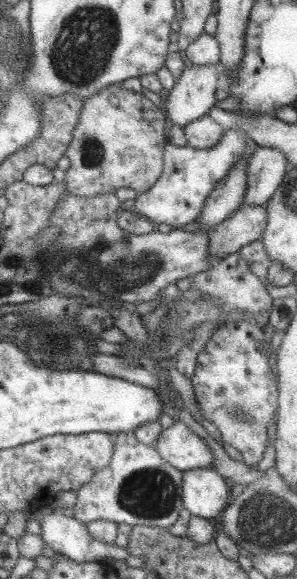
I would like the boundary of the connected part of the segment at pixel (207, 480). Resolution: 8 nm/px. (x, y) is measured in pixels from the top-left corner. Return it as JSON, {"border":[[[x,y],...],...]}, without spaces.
{"border":[[[213,468],[182,472],[181,500],[191,516],[215,518],[231,500],[225,478]]]}

